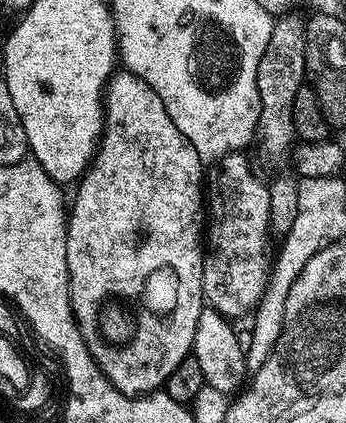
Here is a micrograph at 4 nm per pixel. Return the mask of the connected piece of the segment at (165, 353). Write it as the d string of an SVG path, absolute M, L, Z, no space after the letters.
M127 71L113 72L104 91L104 132L92 155L92 164L84 170L84 176L75 186L76 198L71 198L66 235L66 267L70 275L72 313L80 328L84 342L92 358L100 366L116 389L129 395L155 393L168 380L170 371L192 353L194 335L198 327L198 315L206 307L204 300L204 250L202 226L206 217L202 206L206 201L206 165L200 160L198 151L182 135L180 128L170 119L160 96L144 82L144 78Z

